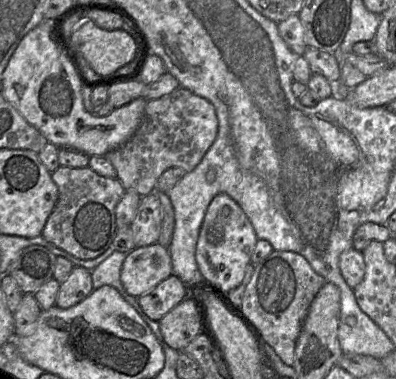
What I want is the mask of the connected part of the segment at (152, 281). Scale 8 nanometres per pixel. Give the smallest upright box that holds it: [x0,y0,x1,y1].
[120,243,172,298]

